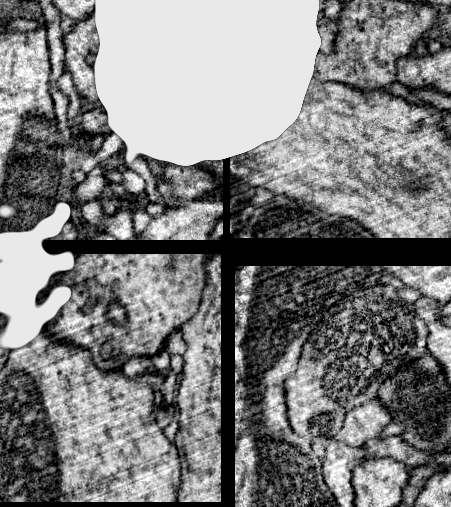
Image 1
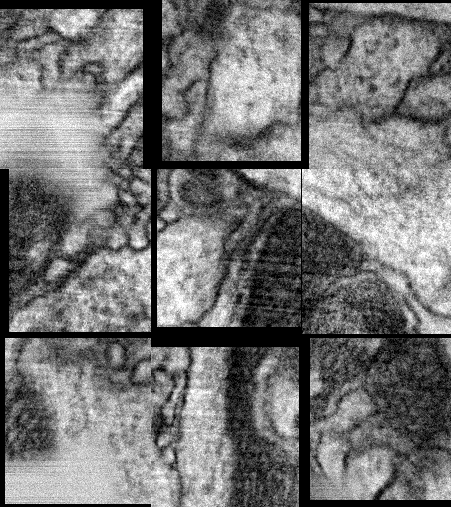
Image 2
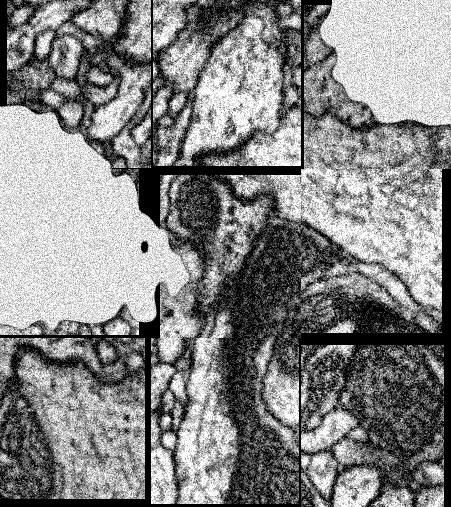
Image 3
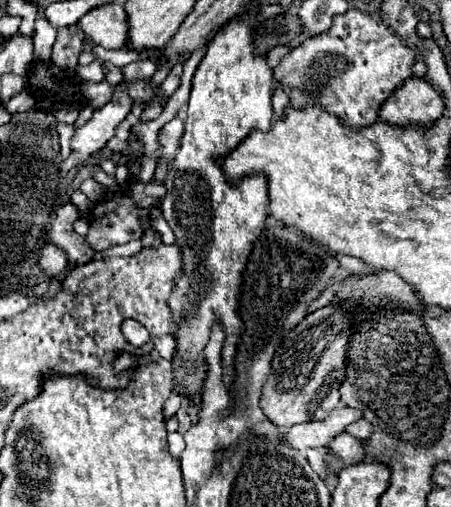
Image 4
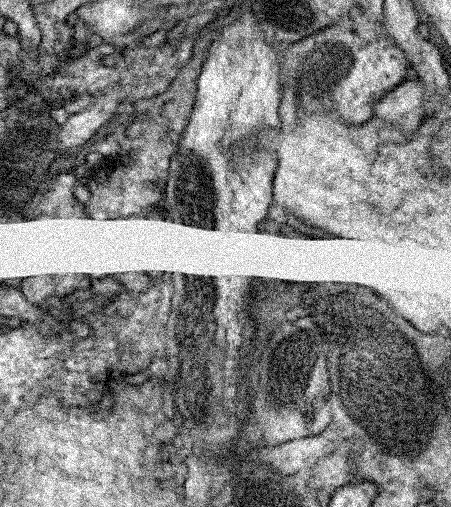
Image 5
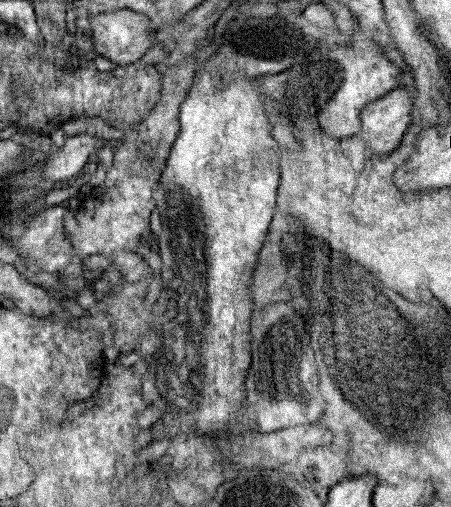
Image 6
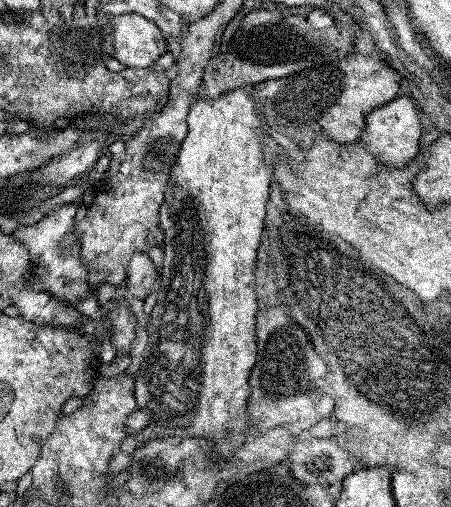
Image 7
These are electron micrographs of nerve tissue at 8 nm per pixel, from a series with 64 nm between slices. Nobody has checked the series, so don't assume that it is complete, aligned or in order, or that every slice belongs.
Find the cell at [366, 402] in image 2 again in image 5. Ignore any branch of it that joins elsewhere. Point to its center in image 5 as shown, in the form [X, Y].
[298, 456]

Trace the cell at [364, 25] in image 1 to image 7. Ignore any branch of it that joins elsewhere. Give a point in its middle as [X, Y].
[328, 102]

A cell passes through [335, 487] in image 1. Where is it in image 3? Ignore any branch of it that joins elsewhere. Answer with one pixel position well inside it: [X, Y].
[323, 471]

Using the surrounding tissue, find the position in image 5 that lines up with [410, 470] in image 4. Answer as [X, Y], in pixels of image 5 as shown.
[398, 483]

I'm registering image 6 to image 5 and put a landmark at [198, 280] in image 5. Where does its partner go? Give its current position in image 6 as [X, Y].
[189, 257]

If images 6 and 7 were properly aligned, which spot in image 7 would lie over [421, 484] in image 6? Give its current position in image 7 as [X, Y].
[441, 471]

